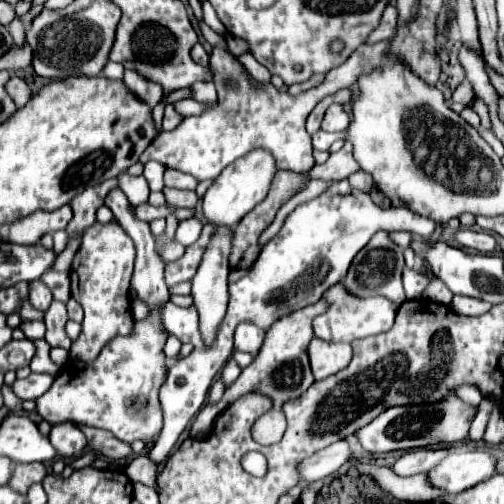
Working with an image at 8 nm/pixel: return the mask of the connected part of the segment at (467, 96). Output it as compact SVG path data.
M464 80L464 82L454 90L454 94L452 94L452 102L460 102L460 104L468 106L472 100L474 100L474 92L472 92L470 84Z

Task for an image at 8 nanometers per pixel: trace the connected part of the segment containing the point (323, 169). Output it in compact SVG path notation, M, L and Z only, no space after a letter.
M346 142L338 152L330 154L330 158L324 164L314 164L312 170L308 170L306 174L306 184L314 178L320 178L324 182L334 182L334 180L344 180L350 174L358 172L360 166L352 156L352 146L350 142Z

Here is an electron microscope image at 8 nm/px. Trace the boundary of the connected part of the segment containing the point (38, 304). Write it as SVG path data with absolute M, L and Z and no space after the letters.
M42 280L30 282L30 302L38 310L48 310L52 302L52 292L48 290L48 286Z

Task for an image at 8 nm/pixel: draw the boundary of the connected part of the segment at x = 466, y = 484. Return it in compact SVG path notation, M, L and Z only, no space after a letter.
M488 450L456 452L428 472L430 484L448 492L464 492L496 474L498 458Z

